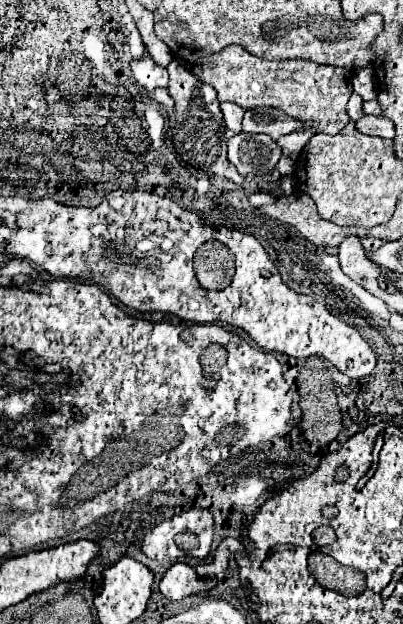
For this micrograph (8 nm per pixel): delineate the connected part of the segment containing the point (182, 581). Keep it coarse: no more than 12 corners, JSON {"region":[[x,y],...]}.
{"region":[[173,564],[159,582],[169,600],[209,592],[217,578],[199,578],[189,564]]}

